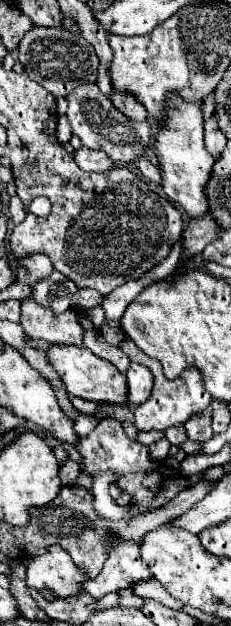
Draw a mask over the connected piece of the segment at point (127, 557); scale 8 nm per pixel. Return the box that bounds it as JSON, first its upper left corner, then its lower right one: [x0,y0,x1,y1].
[82,536,154,598]

